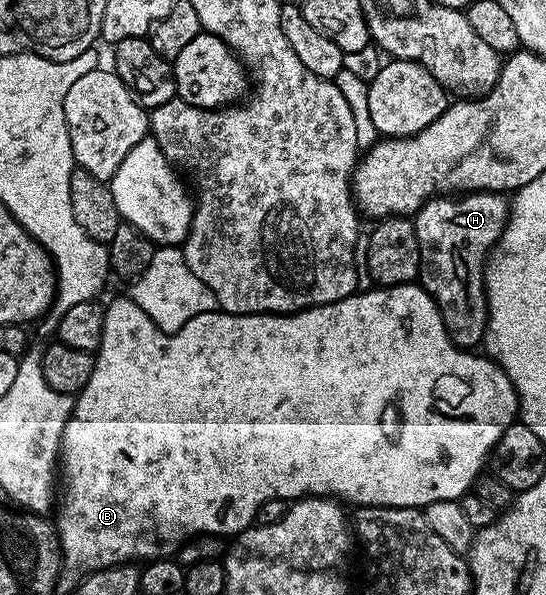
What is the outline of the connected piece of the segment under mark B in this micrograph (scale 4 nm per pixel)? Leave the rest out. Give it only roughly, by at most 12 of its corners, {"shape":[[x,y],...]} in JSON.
{"shape":[[418,282],[103,311],[75,571],[459,501],[519,395]]}

